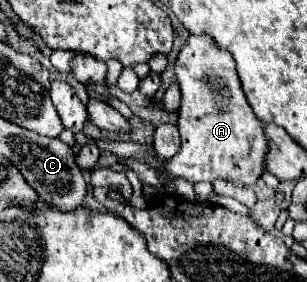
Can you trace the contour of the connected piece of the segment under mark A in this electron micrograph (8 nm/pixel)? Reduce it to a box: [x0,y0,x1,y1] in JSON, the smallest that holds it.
[157,35,267,193]

